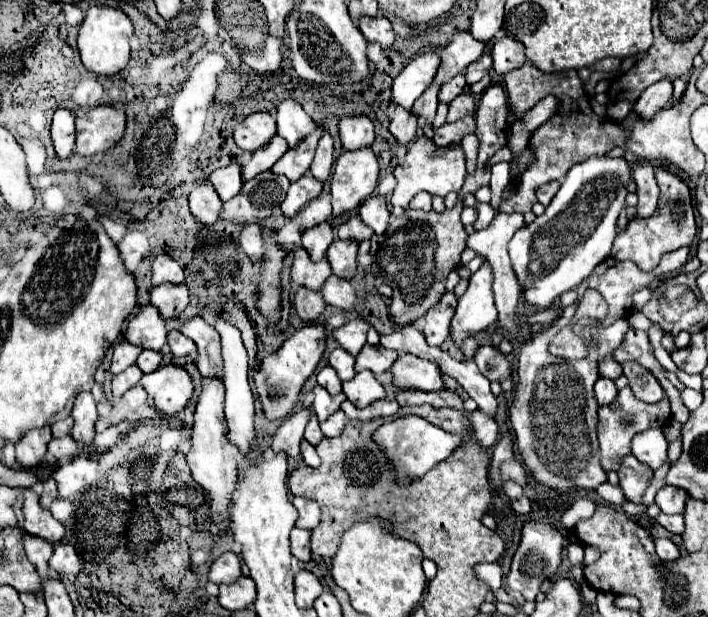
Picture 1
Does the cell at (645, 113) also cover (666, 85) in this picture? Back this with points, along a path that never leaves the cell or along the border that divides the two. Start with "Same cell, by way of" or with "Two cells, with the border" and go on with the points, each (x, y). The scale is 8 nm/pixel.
Same cell, by way of (654, 99)

